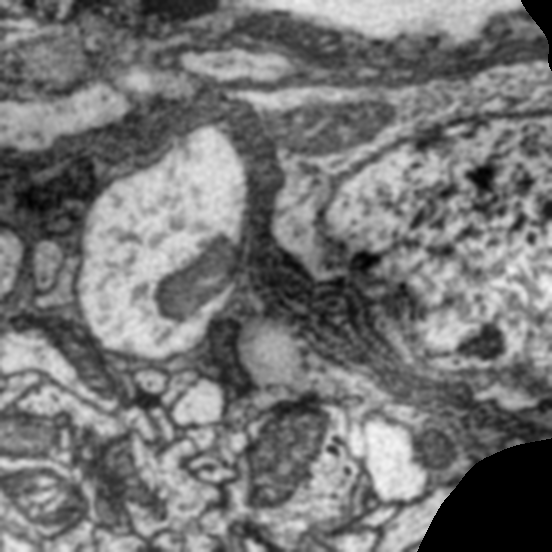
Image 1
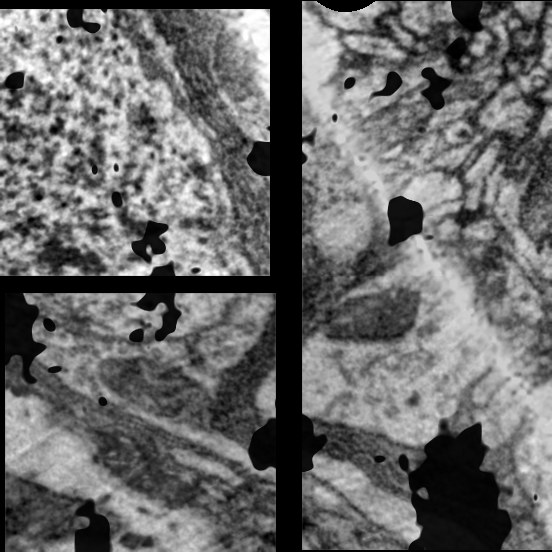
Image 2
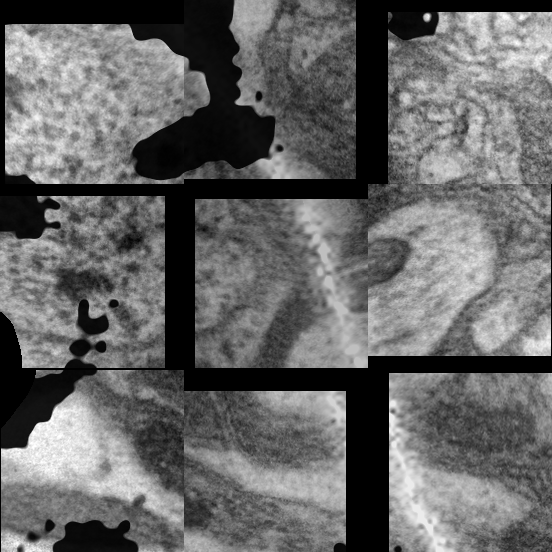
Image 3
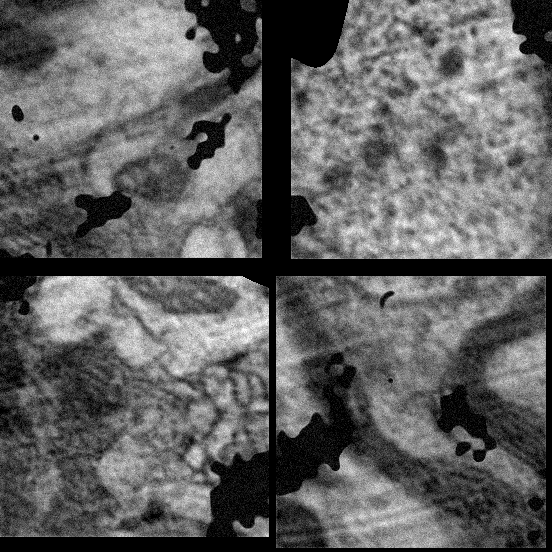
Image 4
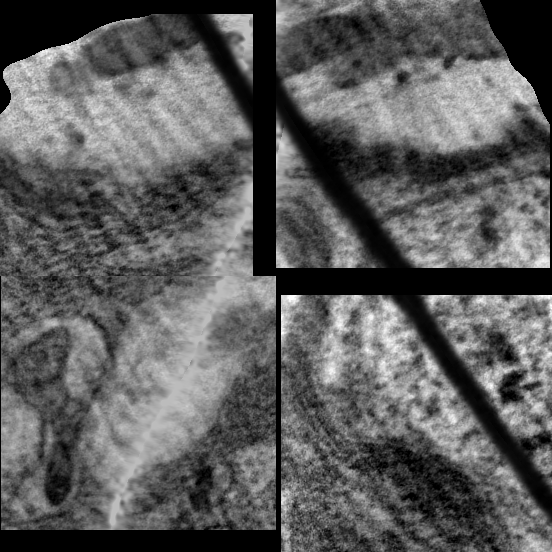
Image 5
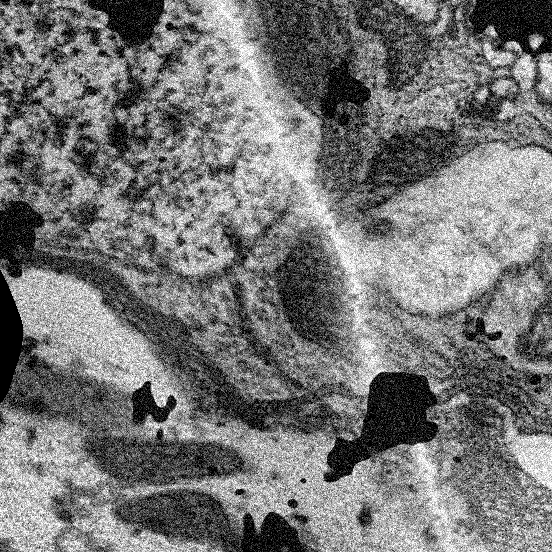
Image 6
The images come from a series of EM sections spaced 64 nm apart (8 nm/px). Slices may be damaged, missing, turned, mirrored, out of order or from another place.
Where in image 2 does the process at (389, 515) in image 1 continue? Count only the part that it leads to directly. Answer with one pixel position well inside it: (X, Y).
(365, 45)

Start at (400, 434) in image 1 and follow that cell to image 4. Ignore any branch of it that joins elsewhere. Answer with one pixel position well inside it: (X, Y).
(59, 308)

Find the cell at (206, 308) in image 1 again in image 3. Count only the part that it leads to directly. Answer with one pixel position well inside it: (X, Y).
(385, 293)

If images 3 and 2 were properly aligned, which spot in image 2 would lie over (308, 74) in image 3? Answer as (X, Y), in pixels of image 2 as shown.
(368, 123)

